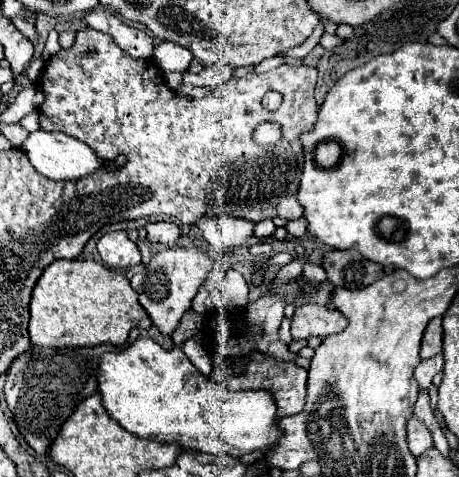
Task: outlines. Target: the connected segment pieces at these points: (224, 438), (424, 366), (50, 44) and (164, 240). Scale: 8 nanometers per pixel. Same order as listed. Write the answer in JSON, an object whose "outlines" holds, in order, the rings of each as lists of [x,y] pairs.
{"outlines":[[[[137,338],[125,350],[105,352],[99,358],[97,388],[107,414],[139,438],[239,458],[253,450],[267,454],[281,436],[269,392],[233,392],[213,378],[203,378],[181,348],[165,350],[151,338]]],[[[437,354],[433,358],[427,358],[427,360],[421,360],[419,366],[415,368],[415,380],[421,388],[429,388],[433,376],[437,372],[443,370],[443,354]]],[[[57,31],[49,33],[49,41],[46,42],[44,51],[42,53],[43,62],[45,62],[45,64],[49,58],[55,56],[55,54],[57,54],[57,52],[59,52],[59,50],[62,48],[59,44],[58,37],[59,33]]],[[[147,222],[145,230],[147,230],[149,242],[159,242],[165,246],[175,246],[177,238],[181,236],[179,226],[171,224],[171,222]]]]}

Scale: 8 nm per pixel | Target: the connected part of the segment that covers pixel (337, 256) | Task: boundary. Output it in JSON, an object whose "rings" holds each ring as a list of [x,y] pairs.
{"rings":[[[331,250],[323,256],[321,266],[329,282],[349,290],[365,288],[387,274],[387,268],[365,260],[357,250]]]}

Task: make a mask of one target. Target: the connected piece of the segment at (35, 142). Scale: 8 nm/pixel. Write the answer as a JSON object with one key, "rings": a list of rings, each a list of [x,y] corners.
{"rings":[[[37,130],[37,132],[31,132],[25,142],[21,144],[21,150],[25,152],[25,156],[29,158],[29,162],[33,164],[33,168],[51,178],[51,180],[77,180],[77,178],[83,178],[95,170],[99,170],[101,166],[103,168],[109,168],[109,166],[115,166],[119,168],[121,164],[125,164],[125,156],[119,156],[113,164],[105,162],[105,160],[99,160],[95,156],[95,152],[81,140],[73,138],[73,136],[67,136],[63,132],[43,132],[43,130]]]}

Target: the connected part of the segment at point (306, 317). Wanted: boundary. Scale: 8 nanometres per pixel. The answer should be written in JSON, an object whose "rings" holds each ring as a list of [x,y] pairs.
{"rings":[[[317,304],[299,306],[291,320],[291,334],[295,340],[311,336],[325,338],[331,334],[339,334],[345,328],[347,328],[347,318],[339,310]]]}

